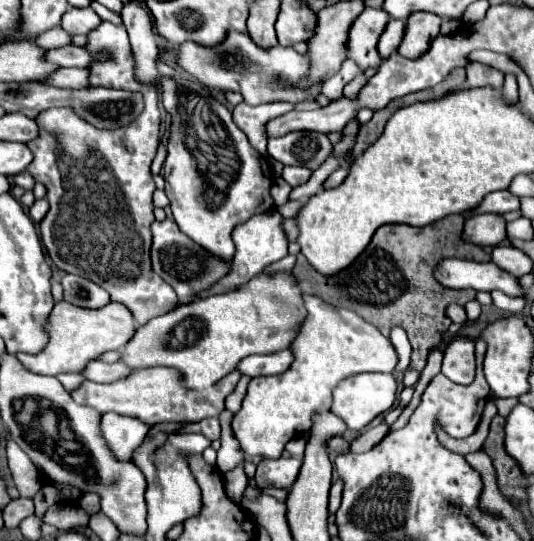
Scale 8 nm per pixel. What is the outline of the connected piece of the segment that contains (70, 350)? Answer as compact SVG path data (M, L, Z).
M57 302L47 324L51 336L47 348L35 356L17 354L17 358L35 374L57 376L61 372L81 372L93 360L97 360L107 350L121 350L137 330L133 314L117 302L109 302L103 308L77 308L69 302Z

